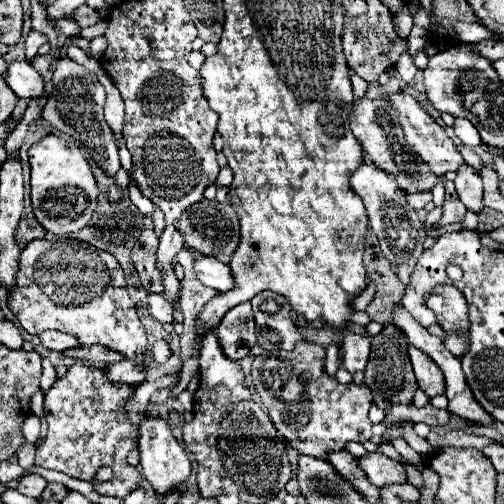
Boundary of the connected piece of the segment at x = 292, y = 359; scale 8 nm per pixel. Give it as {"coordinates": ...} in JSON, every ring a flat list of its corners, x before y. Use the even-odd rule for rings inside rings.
{"coordinates":[[299,342,293,352,265,350,251,366,251,380,279,436,297,448,299,454,315,458,325,458,329,450,343,450,351,440,367,442,371,438,371,420,367,416,373,402,371,388,367,388,367,384,339,384,325,374,323,364,323,346]]}

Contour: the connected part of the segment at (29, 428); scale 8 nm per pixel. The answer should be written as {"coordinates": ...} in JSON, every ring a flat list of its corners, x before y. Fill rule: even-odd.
{"coordinates":[[35,414,27,416,27,420,23,424,23,436,25,436,25,440,29,444,35,444,39,440,39,436,41,436,41,422,39,422,39,418]]}

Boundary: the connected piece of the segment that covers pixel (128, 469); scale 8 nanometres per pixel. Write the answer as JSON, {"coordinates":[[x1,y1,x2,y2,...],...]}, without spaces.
{"coordinates":[[83,362,71,364,67,376,55,380,45,392,45,416,49,428,47,436,37,442,35,464,89,482,93,482,97,468,109,466,113,468,113,478,103,484,93,482,93,488,105,496,125,498,141,484,139,472,127,464,127,452,139,438,139,432,123,418,123,396,127,396,127,392,131,392,129,384,109,382,99,368]]}

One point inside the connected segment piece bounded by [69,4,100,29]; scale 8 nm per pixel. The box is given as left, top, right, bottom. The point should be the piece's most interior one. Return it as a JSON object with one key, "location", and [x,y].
{"location":[86,16]}

